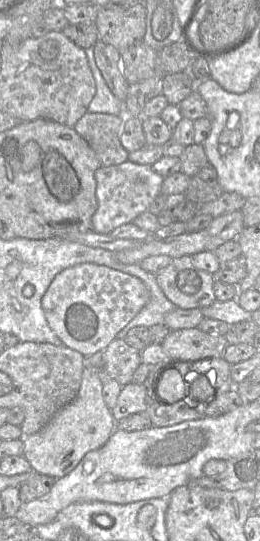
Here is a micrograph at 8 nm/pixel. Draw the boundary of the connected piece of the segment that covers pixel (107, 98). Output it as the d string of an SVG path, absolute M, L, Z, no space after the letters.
M93 48L85 49L85 53L96 83L96 93L88 106L87 112L122 116L122 101L109 89L101 71L96 65Z

